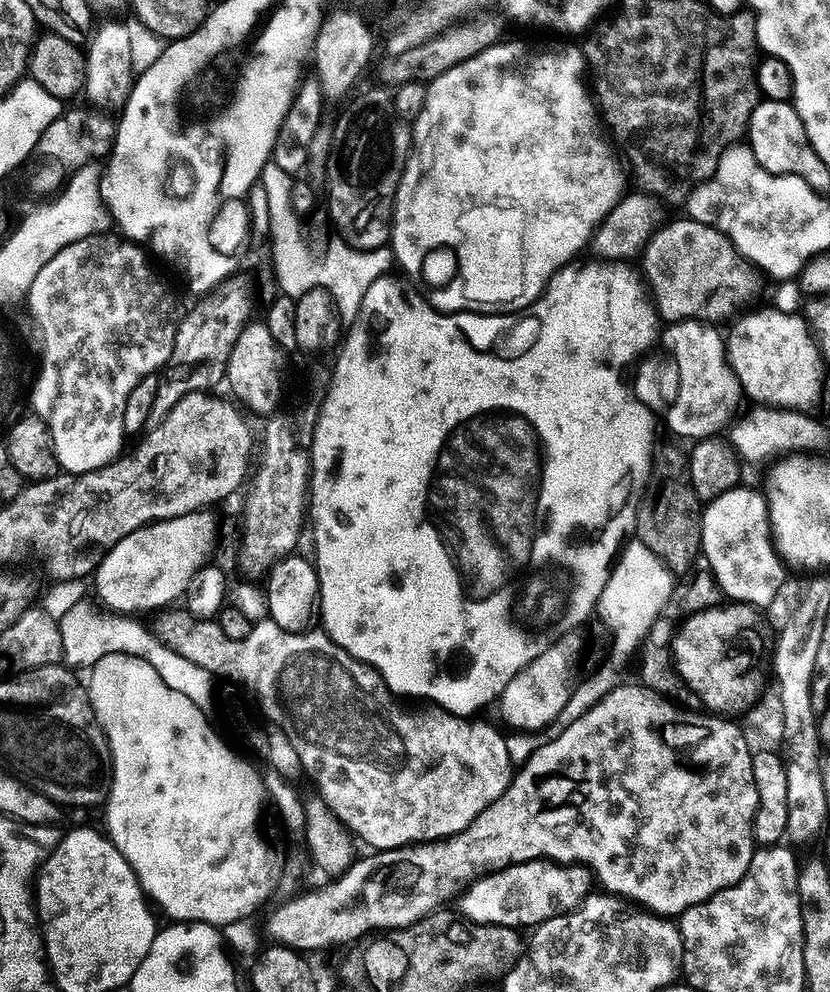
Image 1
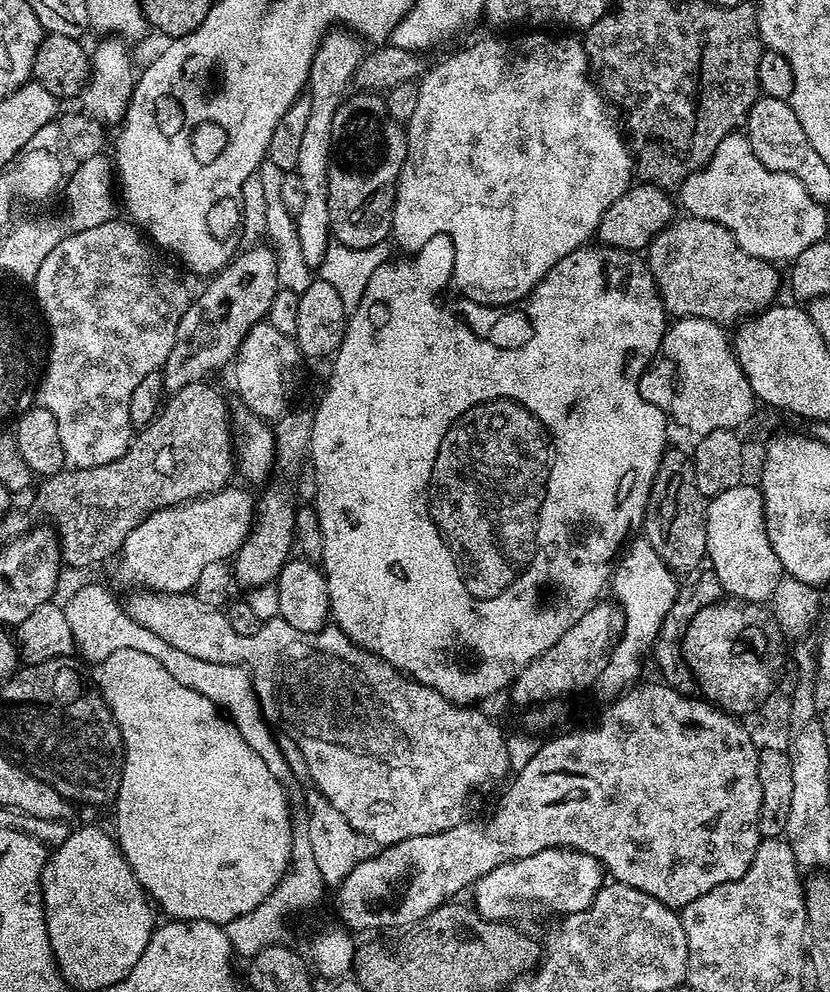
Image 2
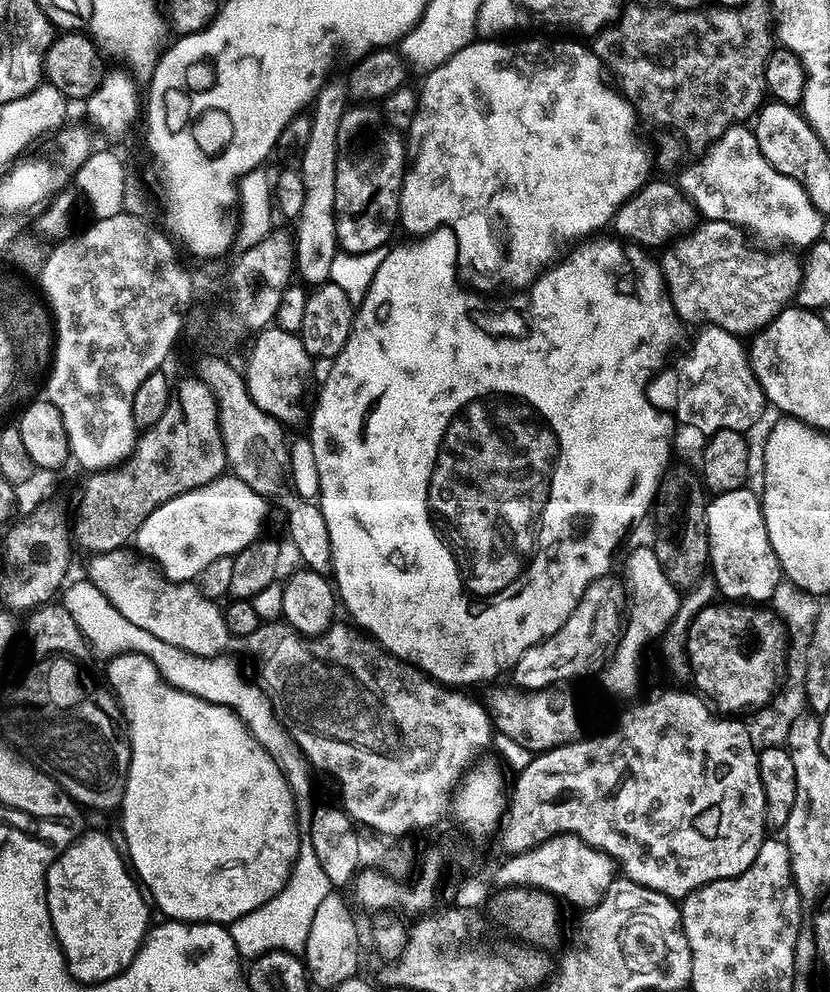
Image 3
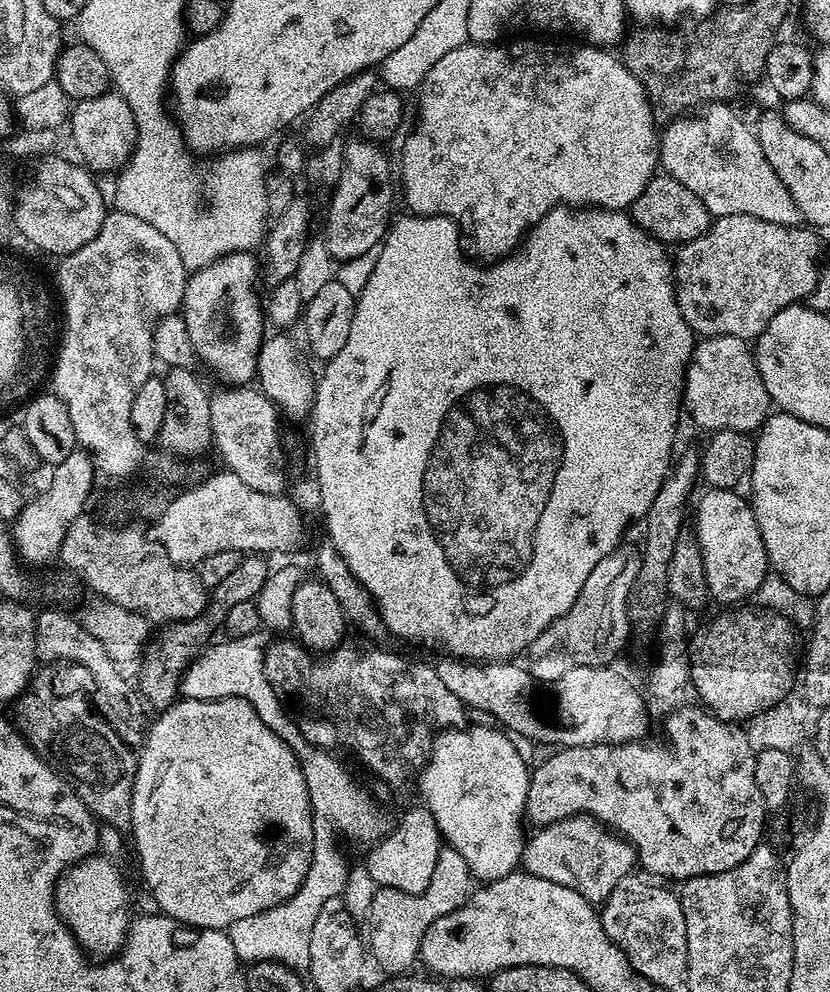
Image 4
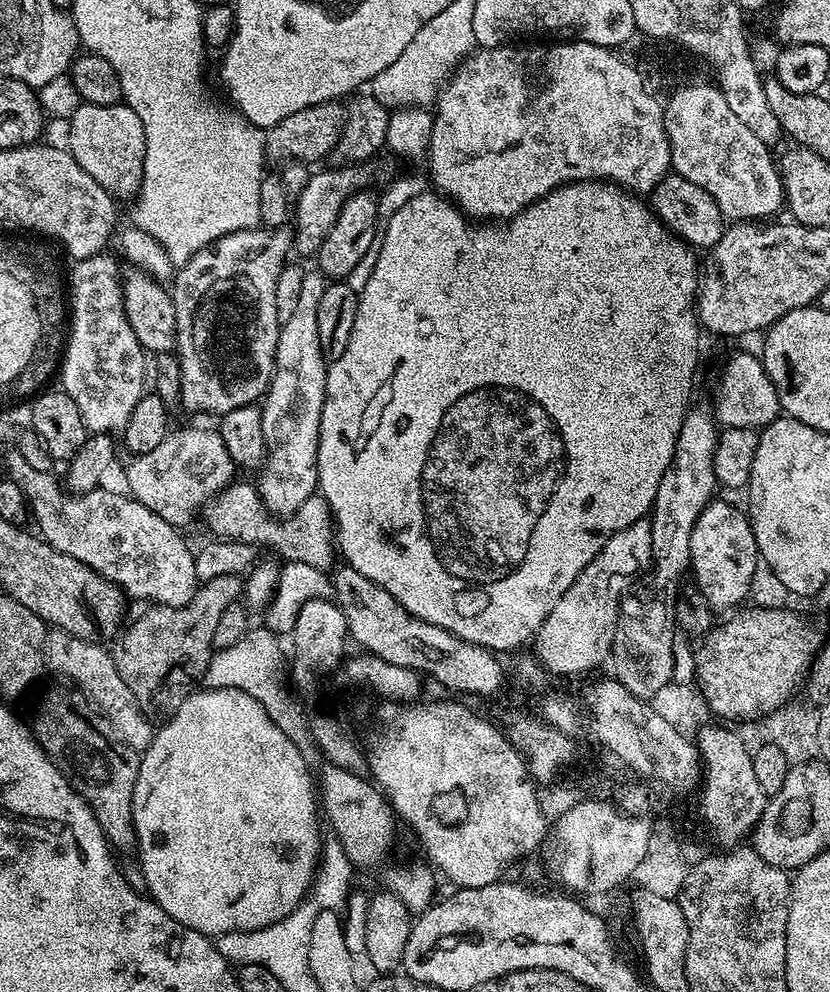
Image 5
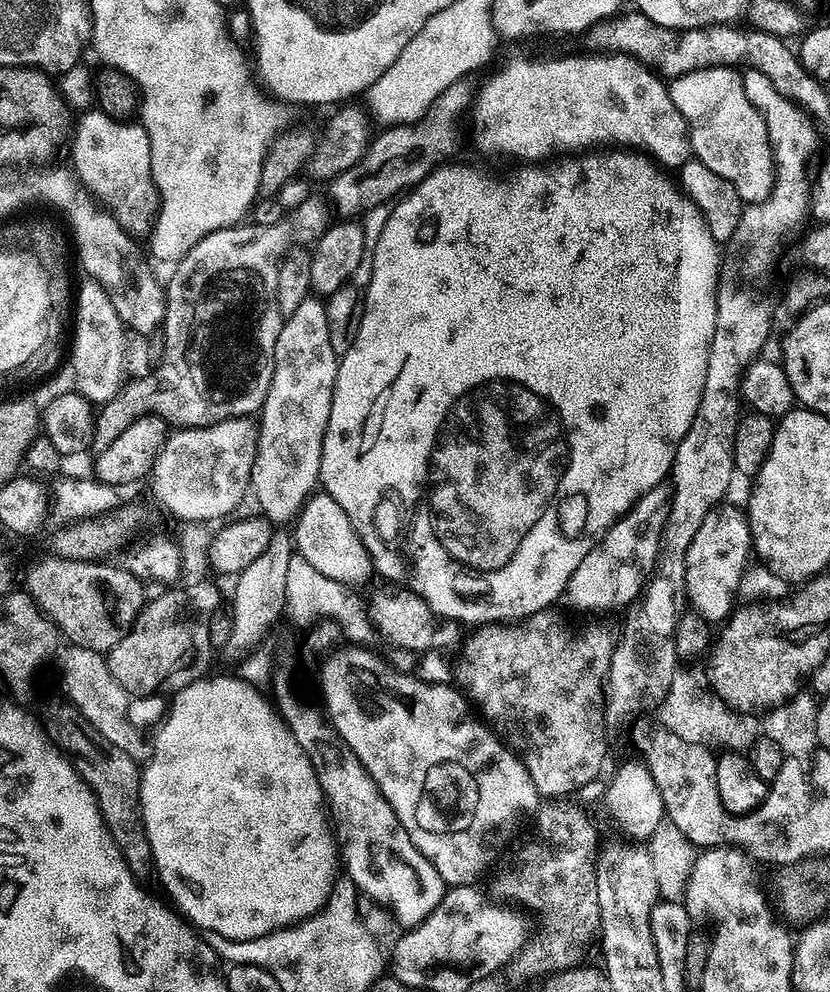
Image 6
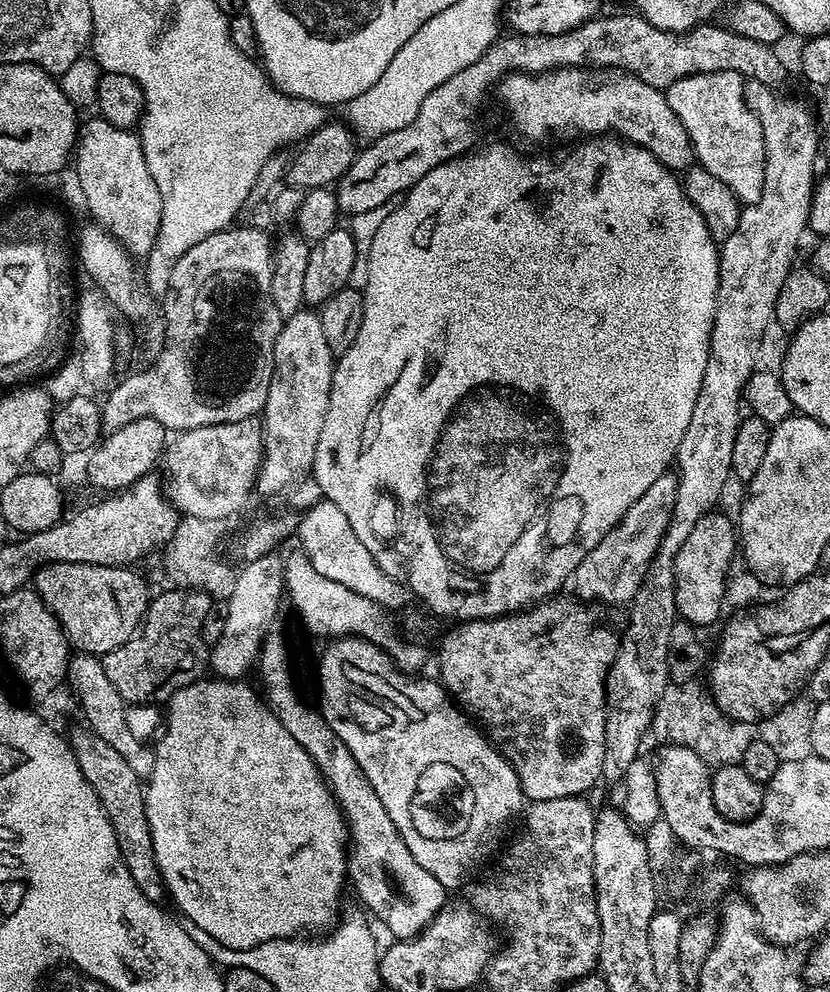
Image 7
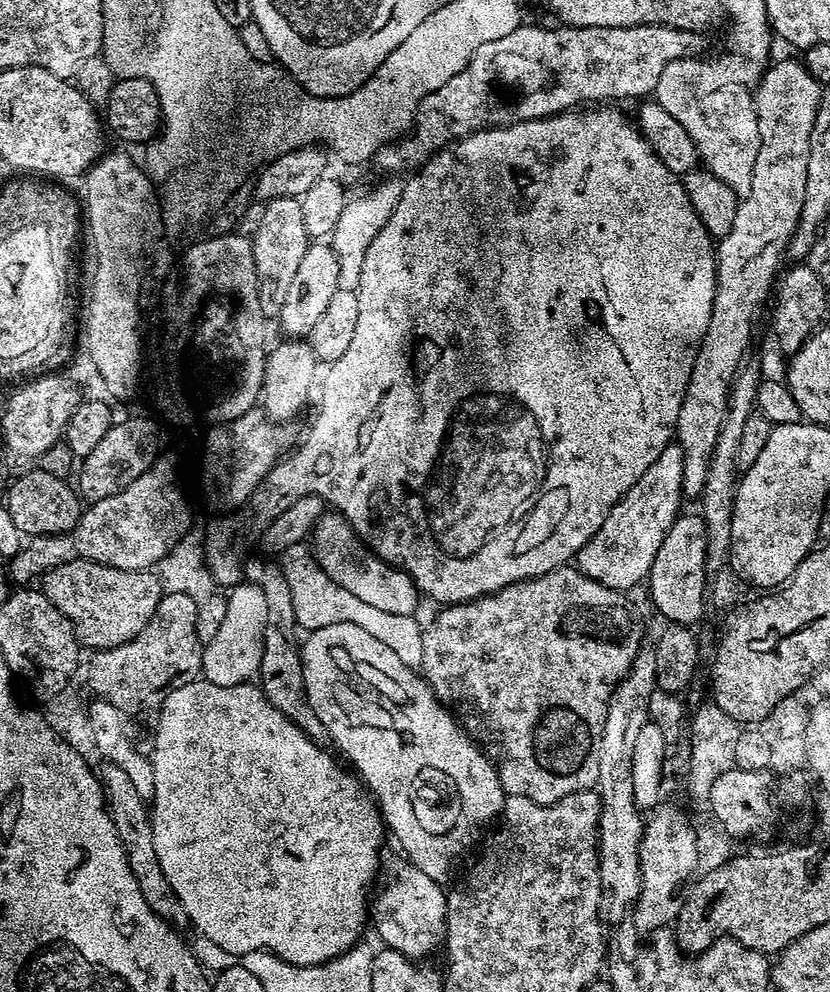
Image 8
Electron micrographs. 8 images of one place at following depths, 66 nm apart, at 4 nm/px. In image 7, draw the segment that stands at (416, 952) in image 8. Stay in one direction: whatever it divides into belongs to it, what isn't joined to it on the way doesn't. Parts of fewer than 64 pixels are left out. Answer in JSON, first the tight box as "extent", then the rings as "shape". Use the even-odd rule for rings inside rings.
{"extent":[301,736,446,940],"shape":[[[332,736],[332,740],[304,740],[301,746],[320,767],[344,813],[350,837],[351,885],[353,882],[365,906],[393,932],[396,940],[412,940],[440,913],[440,907],[446,902],[446,889],[414,858],[382,804],[382,798],[378,798],[374,786],[370,786],[346,742],[342,742],[342,738],[336,740],[337,736]]]}

